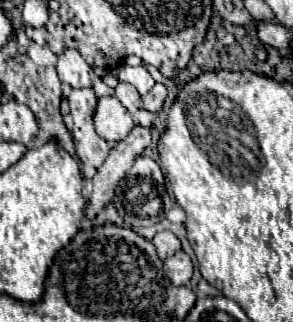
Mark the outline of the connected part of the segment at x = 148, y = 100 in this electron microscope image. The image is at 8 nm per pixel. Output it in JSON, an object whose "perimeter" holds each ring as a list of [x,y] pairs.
{"perimeter":[[[156,83],[152,91],[148,91],[144,97],[142,97],[142,107],[148,109],[148,111],[160,111],[162,105],[164,105],[164,99],[168,95],[168,89],[164,83]]]}

